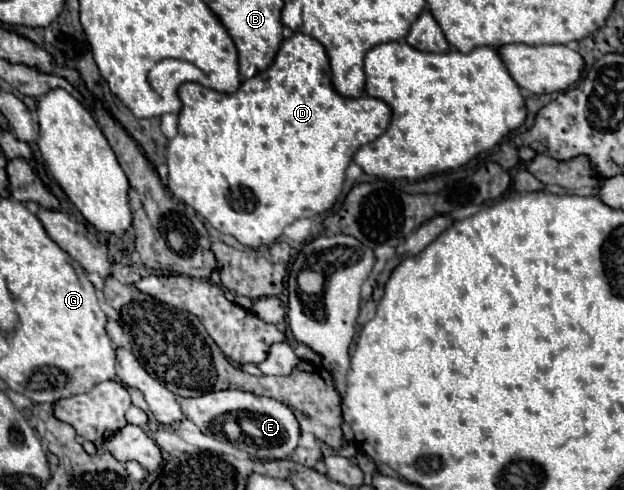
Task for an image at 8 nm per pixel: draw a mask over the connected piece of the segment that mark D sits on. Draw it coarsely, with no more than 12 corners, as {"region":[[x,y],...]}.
{"region":[[304,33],[180,85],[168,187],[258,249],[329,212],[392,109]]}

